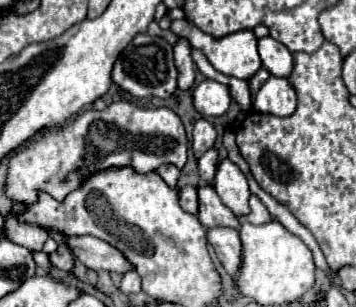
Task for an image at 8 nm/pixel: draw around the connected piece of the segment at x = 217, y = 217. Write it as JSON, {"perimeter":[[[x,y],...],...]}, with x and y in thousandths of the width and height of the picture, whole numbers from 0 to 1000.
{"perimeter":[[[562,606],[556,645],[562,645],[556,717],[567,723],[573,743],[646,736],[646,743],[669,749],[669,736],[674,736],[669,710],[657,710],[657,697],[646,697],[646,684],[635,684],[635,671],[624,671],[624,651],[612,645],[612,632],[596,606]]]}

